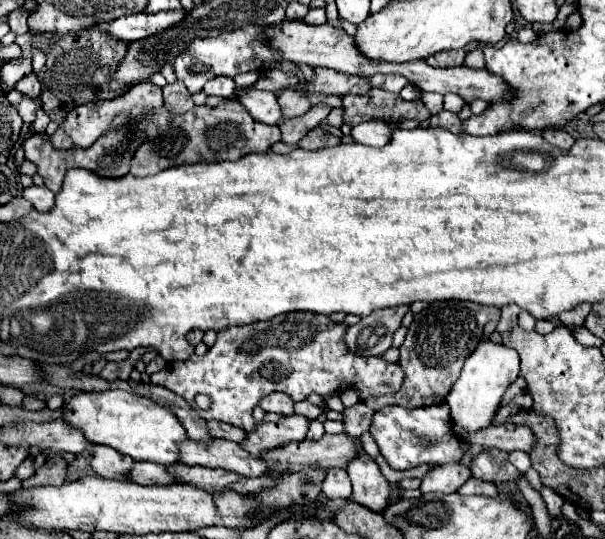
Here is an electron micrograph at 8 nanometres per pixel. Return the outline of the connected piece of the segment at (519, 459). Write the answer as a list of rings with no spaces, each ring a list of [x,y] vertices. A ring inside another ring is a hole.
[[[515,450],[515,452],[509,452],[509,462],[521,472],[525,474],[529,468],[531,468],[531,460],[527,454],[523,454],[521,450]]]

